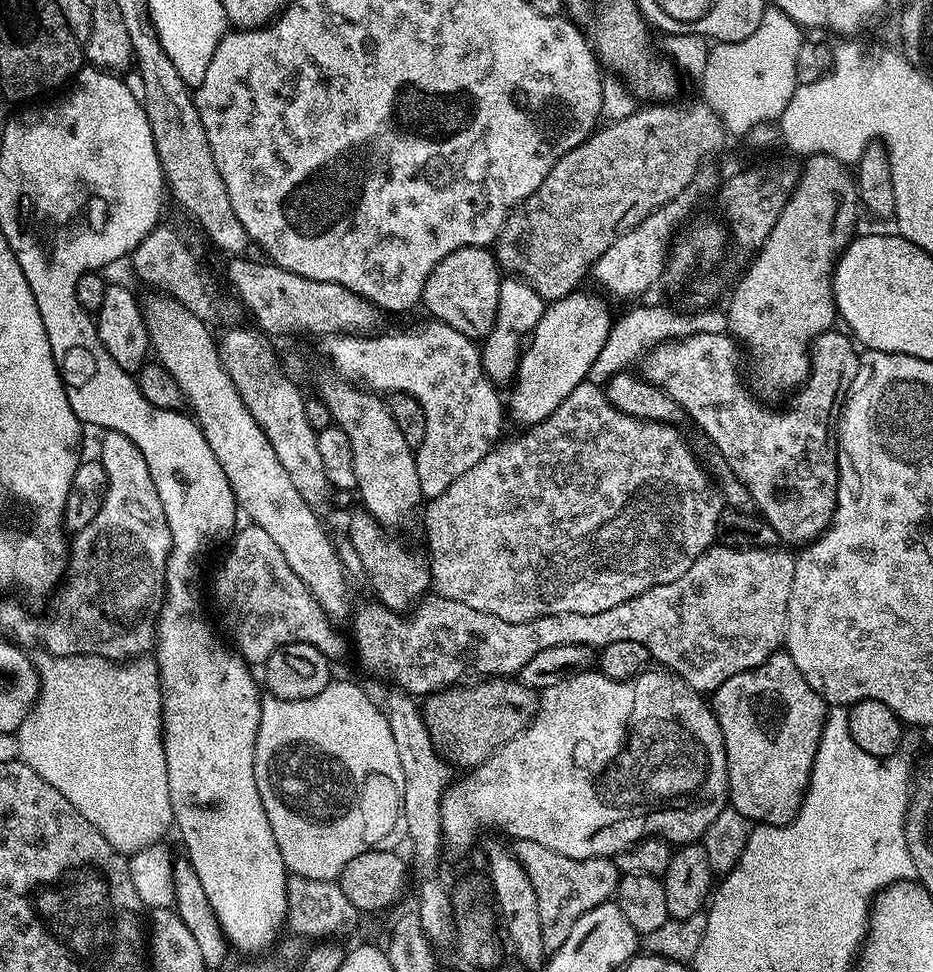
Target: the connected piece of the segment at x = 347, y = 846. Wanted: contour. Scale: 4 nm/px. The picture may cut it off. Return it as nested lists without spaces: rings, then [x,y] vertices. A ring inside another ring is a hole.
[[[333,679],[316,696],[308,696],[305,700],[283,700],[277,696],[261,699],[260,725],[256,731],[254,750],[254,778],[262,806],[266,810],[266,818],[270,822],[270,830],[282,854],[282,862],[293,877],[335,881],[346,862],[385,843],[384,839],[376,838],[376,828],[384,826],[384,810],[392,810],[392,804],[397,804],[400,808],[403,806],[403,790],[392,784],[392,780],[403,780],[402,772],[392,772],[392,764],[399,764],[398,753],[385,713],[379,707],[376,709],[375,702],[358,685],[351,684],[348,680]]]

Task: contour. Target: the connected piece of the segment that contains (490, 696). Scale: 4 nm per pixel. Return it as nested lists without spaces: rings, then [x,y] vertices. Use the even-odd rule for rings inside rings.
[[[487,677],[479,682],[464,688],[433,691],[422,704],[423,718],[436,748],[465,768],[480,765],[506,741],[517,736],[527,727],[536,709],[533,693],[517,679]]]

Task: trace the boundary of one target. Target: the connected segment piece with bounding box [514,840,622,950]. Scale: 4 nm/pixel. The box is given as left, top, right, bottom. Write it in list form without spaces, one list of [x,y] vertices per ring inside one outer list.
[[[529,840],[515,841],[514,851],[538,900],[538,918],[544,931],[545,949],[556,949],[579,916],[586,914],[586,910],[594,910],[594,906],[609,903],[616,895],[622,873],[616,867],[615,859],[595,856],[575,860],[554,850],[546,850]]]

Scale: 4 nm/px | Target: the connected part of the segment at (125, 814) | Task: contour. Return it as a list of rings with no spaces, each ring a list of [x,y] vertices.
[[[37,651],[34,656],[36,670],[40,674],[40,692],[36,695],[36,702],[32,709],[26,714],[26,718],[16,729],[18,738],[18,750],[20,759],[30,770],[37,772],[43,780],[50,782],[58,794],[62,794],[71,804],[76,807],[78,814],[90,822],[114,846],[116,851],[125,854],[136,852],[145,848],[148,844],[155,844],[161,839],[160,836],[167,828],[173,827],[172,807],[168,797],[168,775],[166,774],[166,754],[164,753],[164,738],[162,735],[162,721],[164,711],[162,710],[162,690],[160,689],[160,678],[148,676],[148,672],[140,672],[140,676],[132,676],[121,663],[110,660],[102,660],[99,656],[51,656],[49,652]]]

